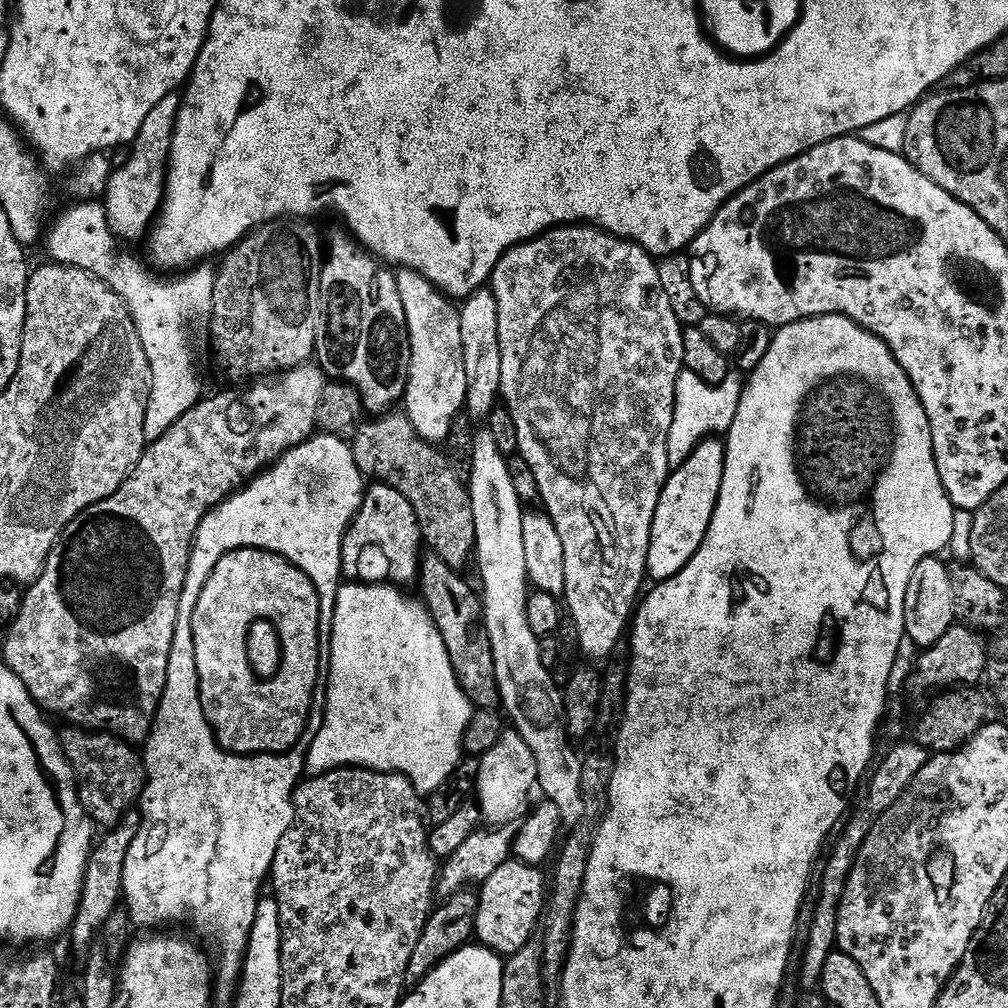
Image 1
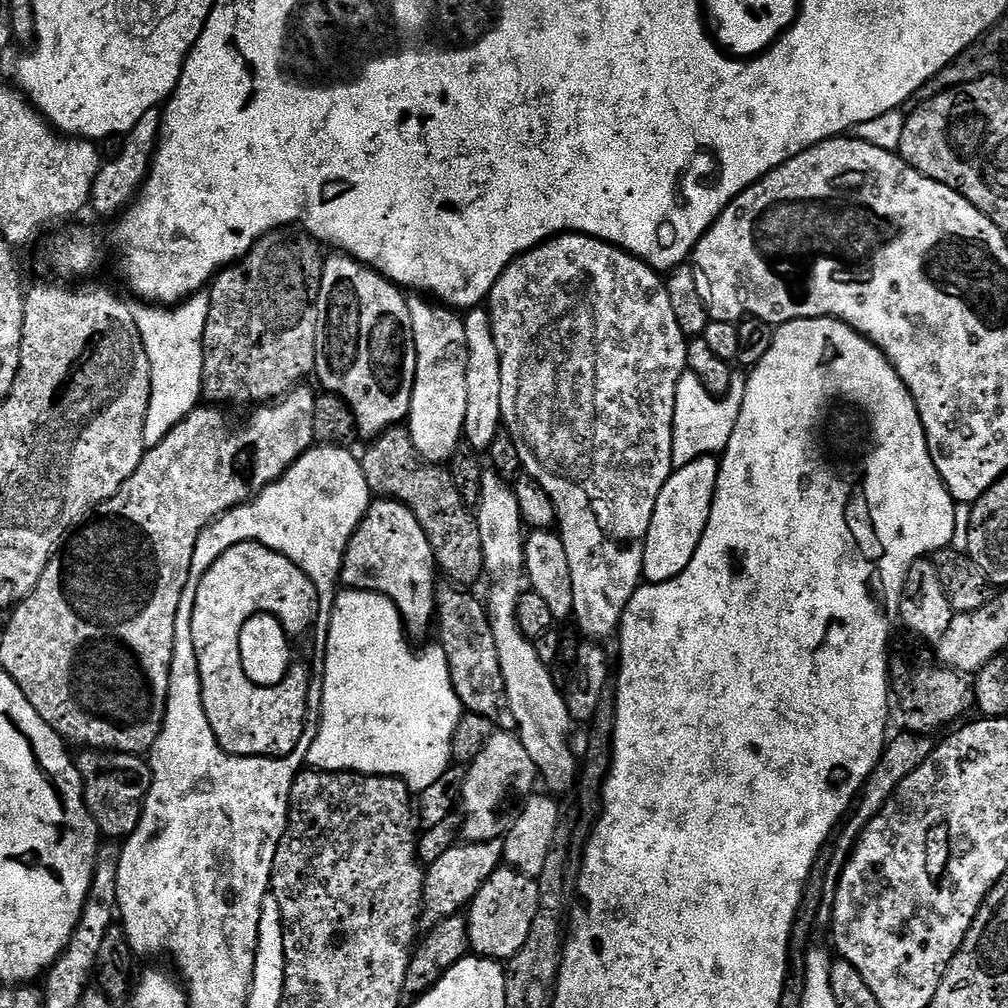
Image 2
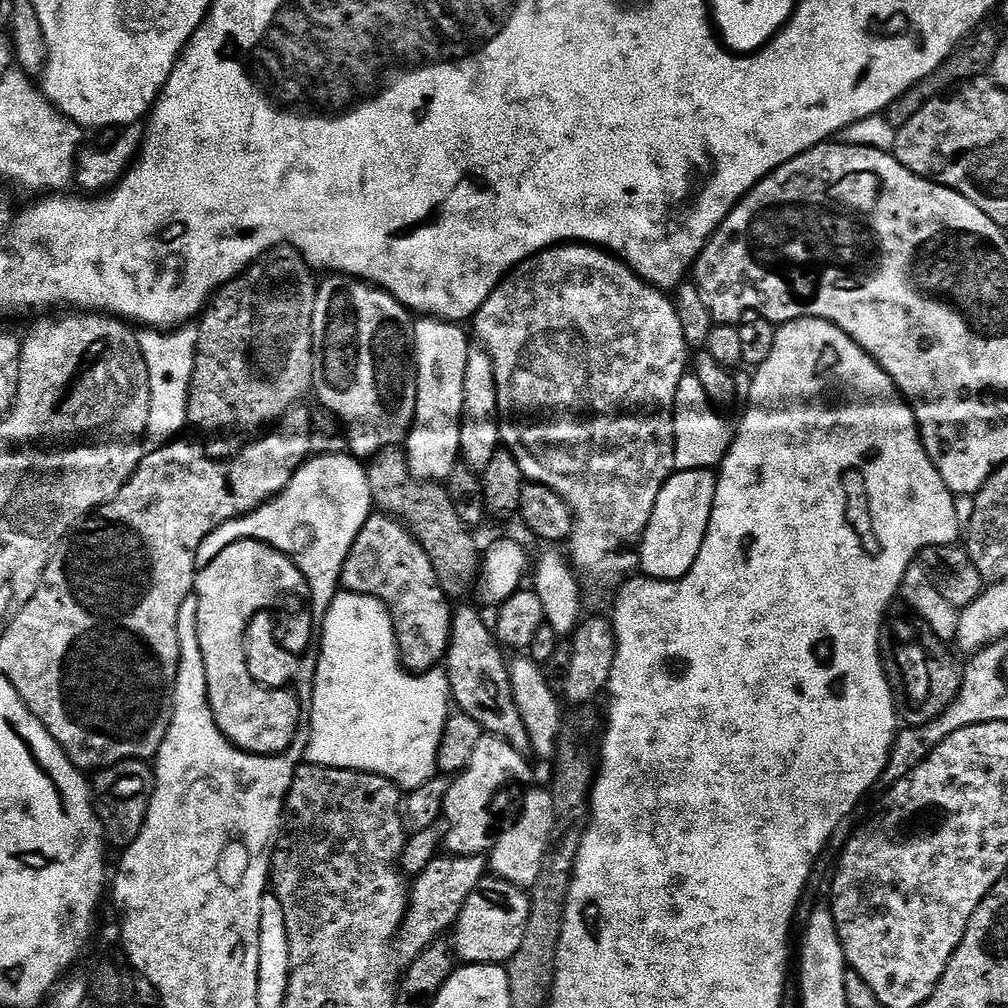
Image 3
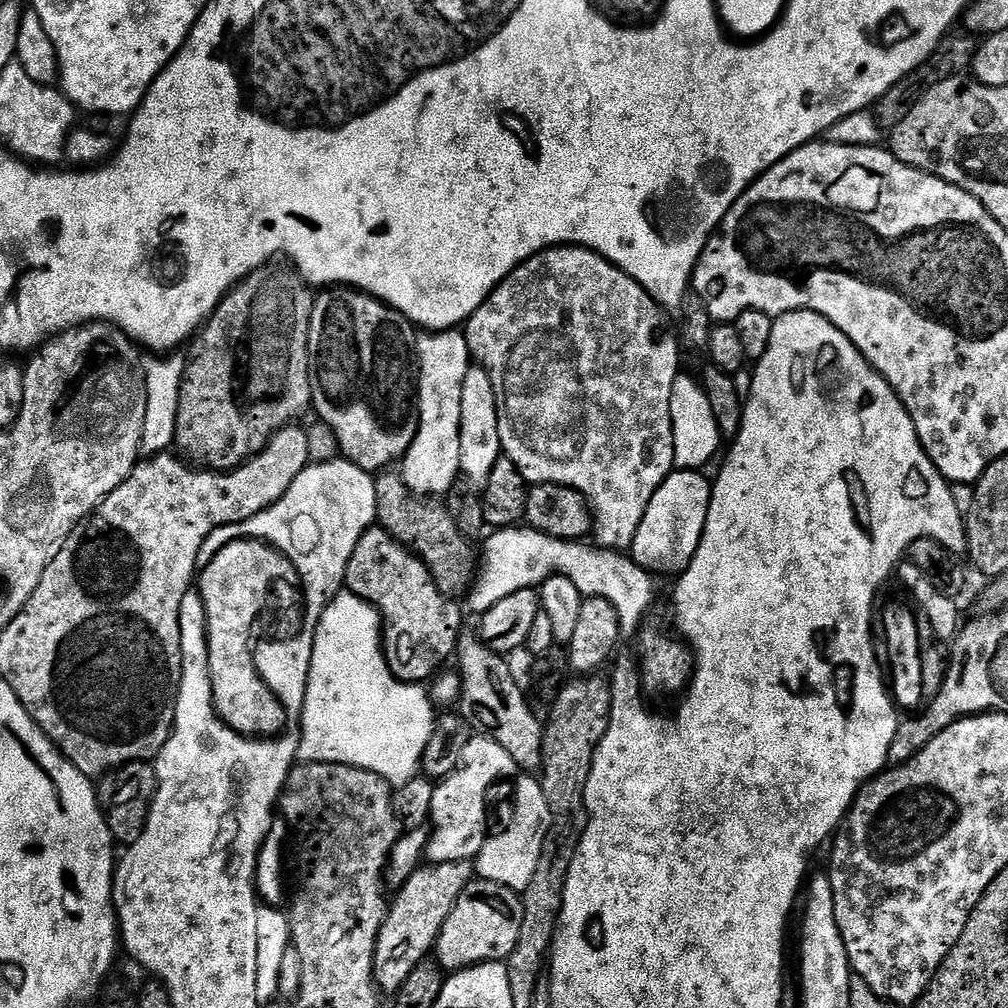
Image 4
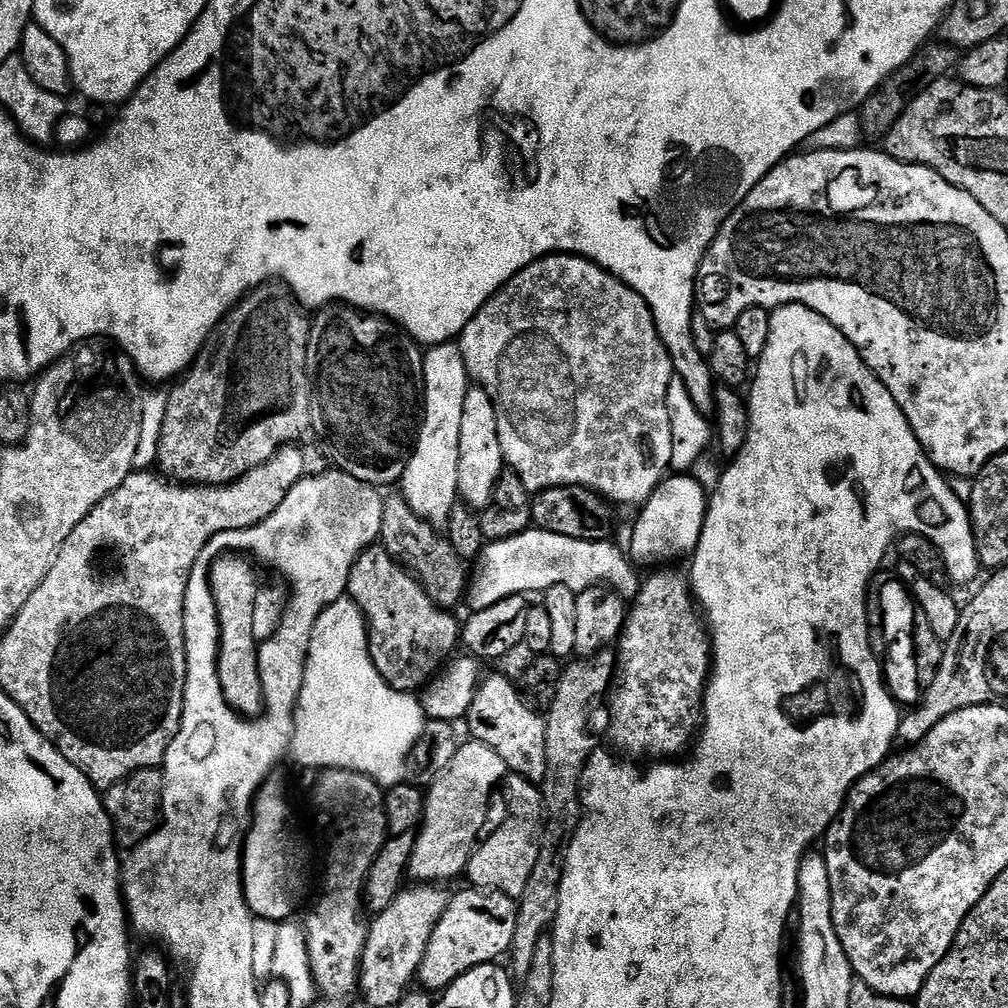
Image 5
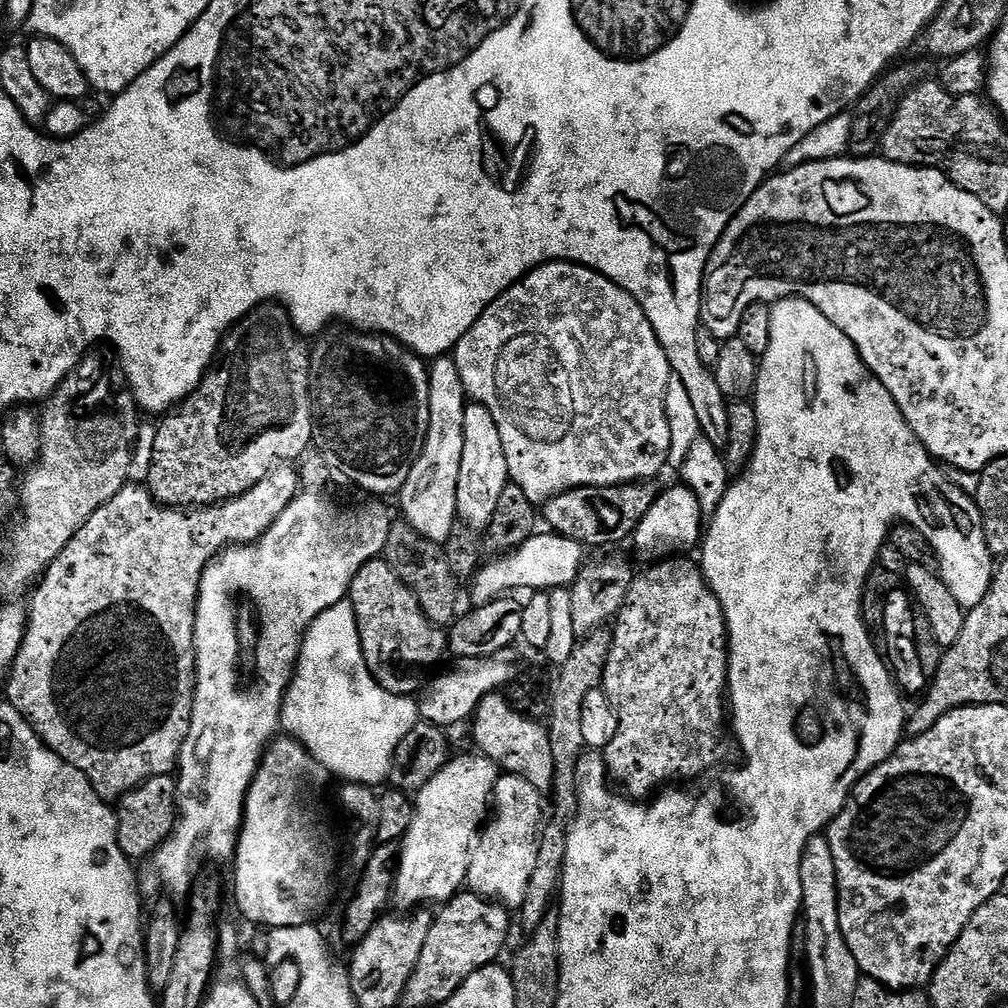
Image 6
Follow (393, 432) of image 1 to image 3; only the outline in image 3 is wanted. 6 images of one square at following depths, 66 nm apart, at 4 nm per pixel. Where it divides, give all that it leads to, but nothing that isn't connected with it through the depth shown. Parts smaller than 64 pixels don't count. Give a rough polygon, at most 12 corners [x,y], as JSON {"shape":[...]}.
{"shape":[[403,447],[367,465],[372,503],[430,554],[450,598],[477,587],[482,548],[447,487]]}

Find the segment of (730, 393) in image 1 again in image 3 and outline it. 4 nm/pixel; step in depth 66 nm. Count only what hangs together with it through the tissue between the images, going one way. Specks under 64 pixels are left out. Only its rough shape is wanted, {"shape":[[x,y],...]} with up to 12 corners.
{"shape":[[686,374],[676,395],[674,462],[715,469],[733,429]]}

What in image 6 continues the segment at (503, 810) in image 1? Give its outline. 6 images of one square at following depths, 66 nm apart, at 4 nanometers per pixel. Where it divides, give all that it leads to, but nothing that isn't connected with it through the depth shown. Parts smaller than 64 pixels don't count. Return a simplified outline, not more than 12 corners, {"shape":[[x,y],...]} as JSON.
{"shape":[[453,755],[415,793],[398,844],[395,907],[465,887],[497,779]]}

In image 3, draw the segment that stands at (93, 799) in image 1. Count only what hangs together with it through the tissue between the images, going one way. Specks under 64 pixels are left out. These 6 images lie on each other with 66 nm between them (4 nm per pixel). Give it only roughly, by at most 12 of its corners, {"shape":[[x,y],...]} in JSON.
{"shape":[[124,760],[91,777],[100,827],[120,850],[148,817],[154,768]]}

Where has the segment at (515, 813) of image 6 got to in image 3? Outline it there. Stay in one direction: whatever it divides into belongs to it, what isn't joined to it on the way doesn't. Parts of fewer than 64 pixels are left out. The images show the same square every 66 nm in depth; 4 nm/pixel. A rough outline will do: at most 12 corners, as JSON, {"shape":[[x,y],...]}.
{"shape":[[529,787],[520,817],[495,837],[493,877],[538,882],[554,820],[547,787]]}

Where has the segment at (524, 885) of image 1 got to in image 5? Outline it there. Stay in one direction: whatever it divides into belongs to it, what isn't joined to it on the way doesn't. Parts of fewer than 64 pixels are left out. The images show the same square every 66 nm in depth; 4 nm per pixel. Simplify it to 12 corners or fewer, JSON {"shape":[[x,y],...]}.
{"shape":[[475,886],[449,899],[420,963],[440,994],[514,942],[513,897]]}

